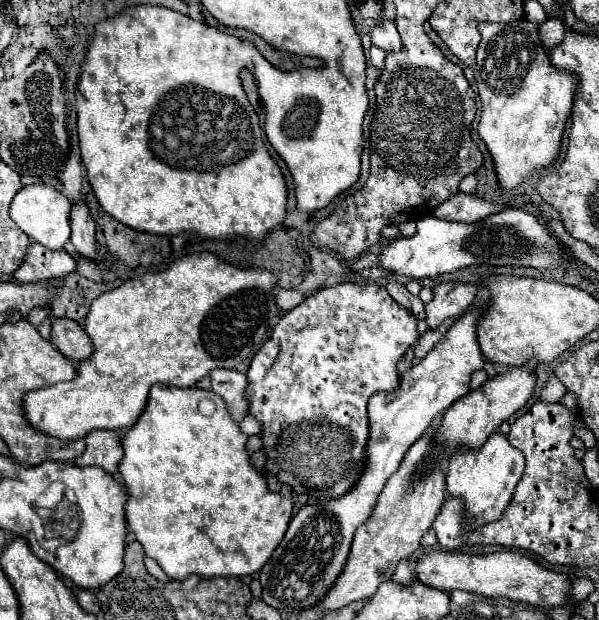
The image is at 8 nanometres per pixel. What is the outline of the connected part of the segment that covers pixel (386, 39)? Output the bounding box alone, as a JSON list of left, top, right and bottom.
[370,20,400,50]

